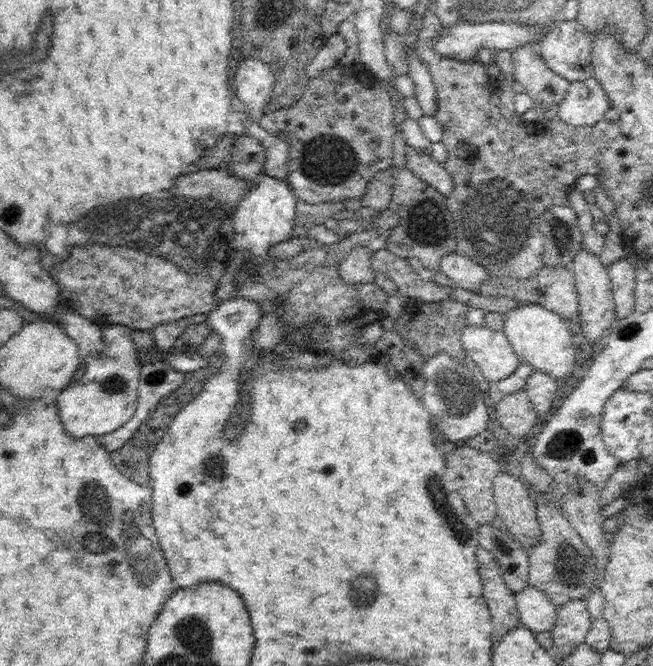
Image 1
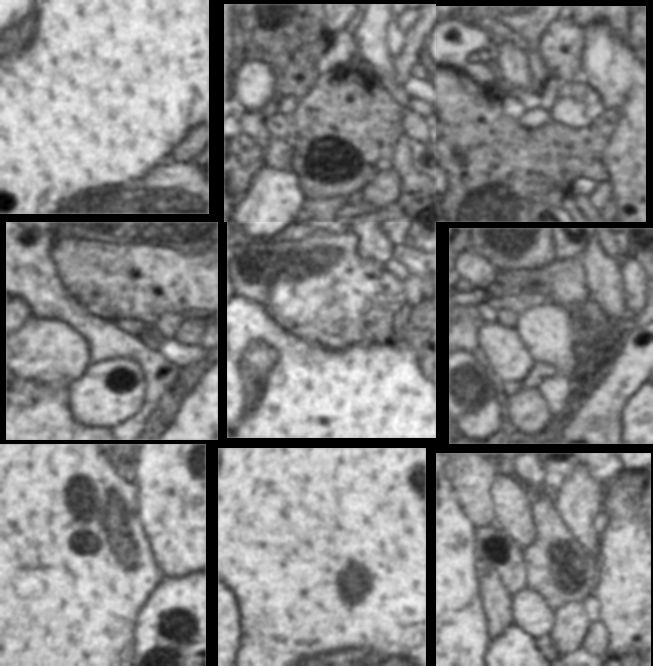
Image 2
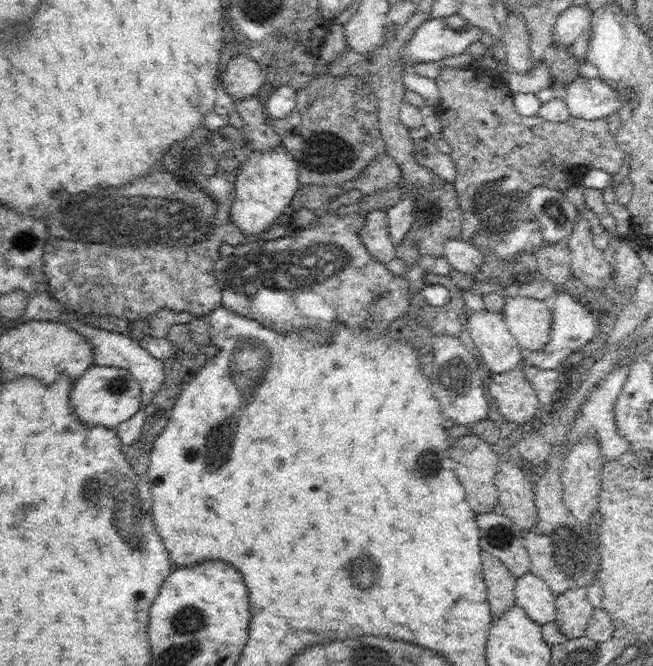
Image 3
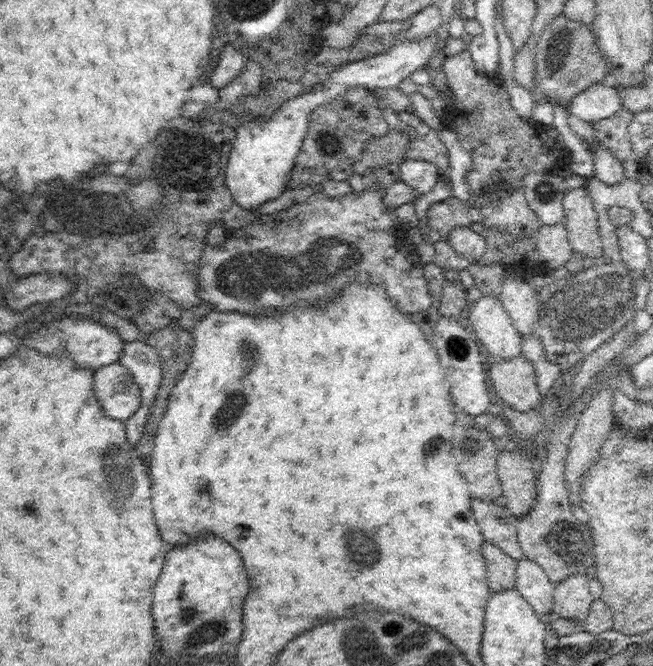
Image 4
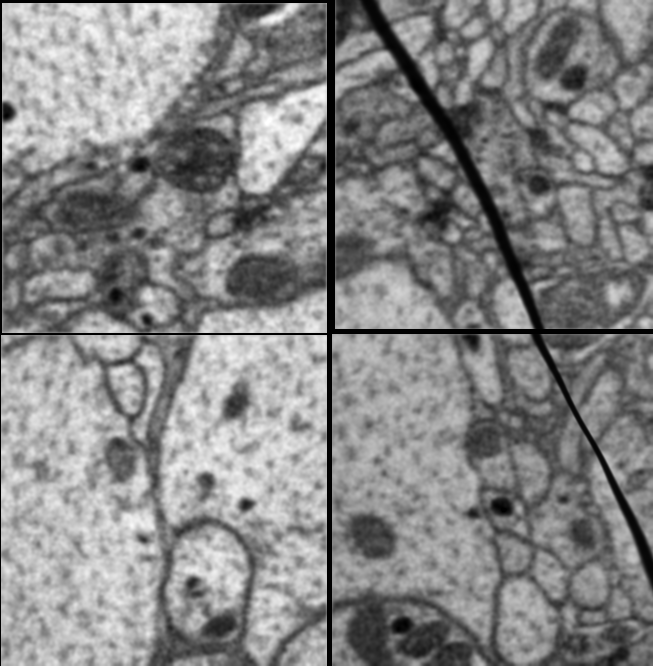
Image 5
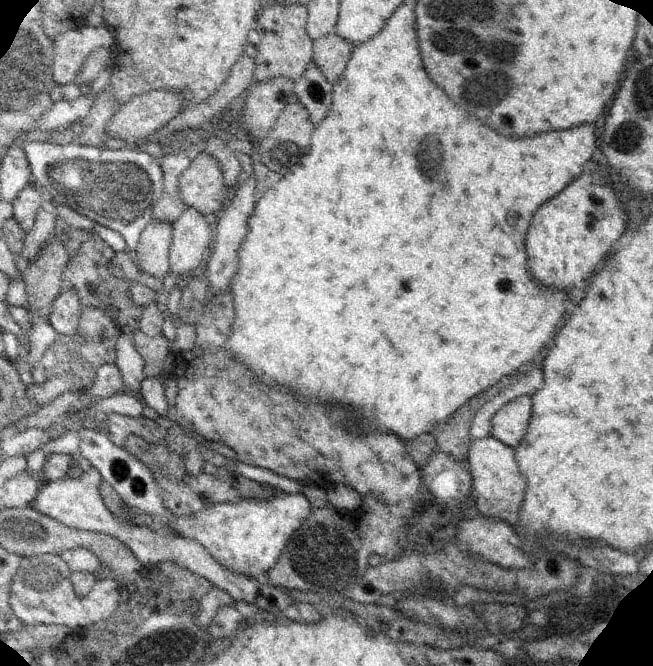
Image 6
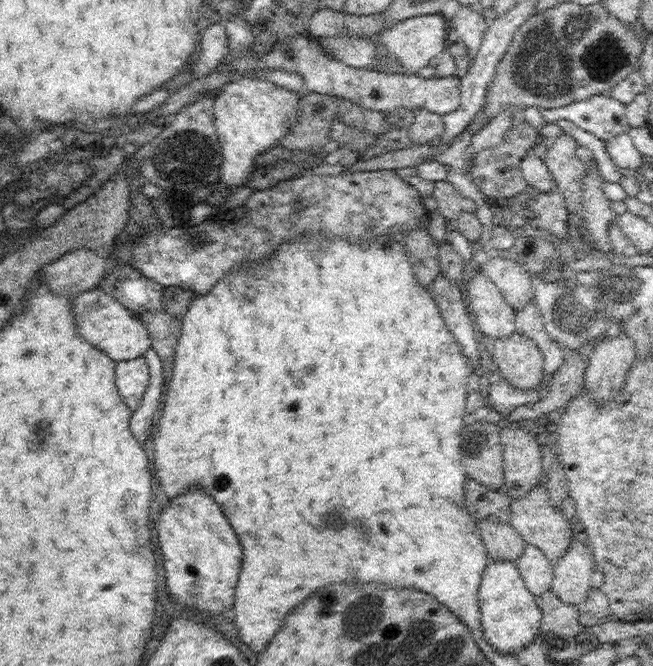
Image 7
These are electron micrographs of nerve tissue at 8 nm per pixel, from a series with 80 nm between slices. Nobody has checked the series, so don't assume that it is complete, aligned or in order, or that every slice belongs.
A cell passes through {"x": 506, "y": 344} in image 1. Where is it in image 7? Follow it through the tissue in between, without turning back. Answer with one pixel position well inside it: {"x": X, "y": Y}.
{"x": 488, "y": 307}

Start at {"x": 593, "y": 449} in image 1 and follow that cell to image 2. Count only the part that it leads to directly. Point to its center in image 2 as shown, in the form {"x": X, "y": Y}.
{"x": 596, "y": 432}

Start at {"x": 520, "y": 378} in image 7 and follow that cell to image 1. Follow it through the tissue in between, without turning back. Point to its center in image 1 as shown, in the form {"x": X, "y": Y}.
{"x": 516, "y": 413}

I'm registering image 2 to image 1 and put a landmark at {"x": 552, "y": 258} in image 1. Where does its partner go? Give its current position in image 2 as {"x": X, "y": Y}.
{"x": 565, "y": 263}

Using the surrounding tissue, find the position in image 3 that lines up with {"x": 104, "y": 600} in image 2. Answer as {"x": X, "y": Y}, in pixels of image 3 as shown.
{"x": 117, "y": 601}

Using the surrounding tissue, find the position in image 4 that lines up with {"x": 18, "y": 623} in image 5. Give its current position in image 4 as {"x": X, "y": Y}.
{"x": 15, "y": 623}

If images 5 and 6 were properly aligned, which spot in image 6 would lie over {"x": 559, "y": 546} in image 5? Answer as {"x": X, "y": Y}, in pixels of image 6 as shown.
{"x": 301, "y": 26}

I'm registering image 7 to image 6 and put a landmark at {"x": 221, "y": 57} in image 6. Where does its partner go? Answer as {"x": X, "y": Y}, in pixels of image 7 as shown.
{"x": 584, "y": 477}

